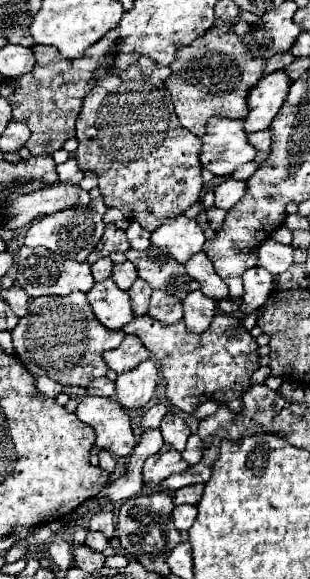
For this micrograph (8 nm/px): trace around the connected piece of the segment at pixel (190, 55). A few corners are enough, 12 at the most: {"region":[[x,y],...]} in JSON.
{"region":[[216,20],[184,48],[166,88],[184,128],[246,118],[264,78],[254,56]]}

